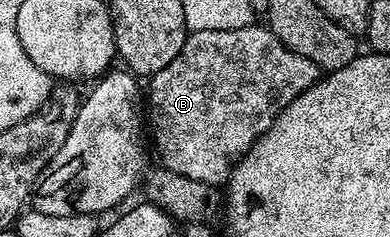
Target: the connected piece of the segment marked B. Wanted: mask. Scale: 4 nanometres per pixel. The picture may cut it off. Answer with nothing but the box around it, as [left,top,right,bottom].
[147,23,319,187]

